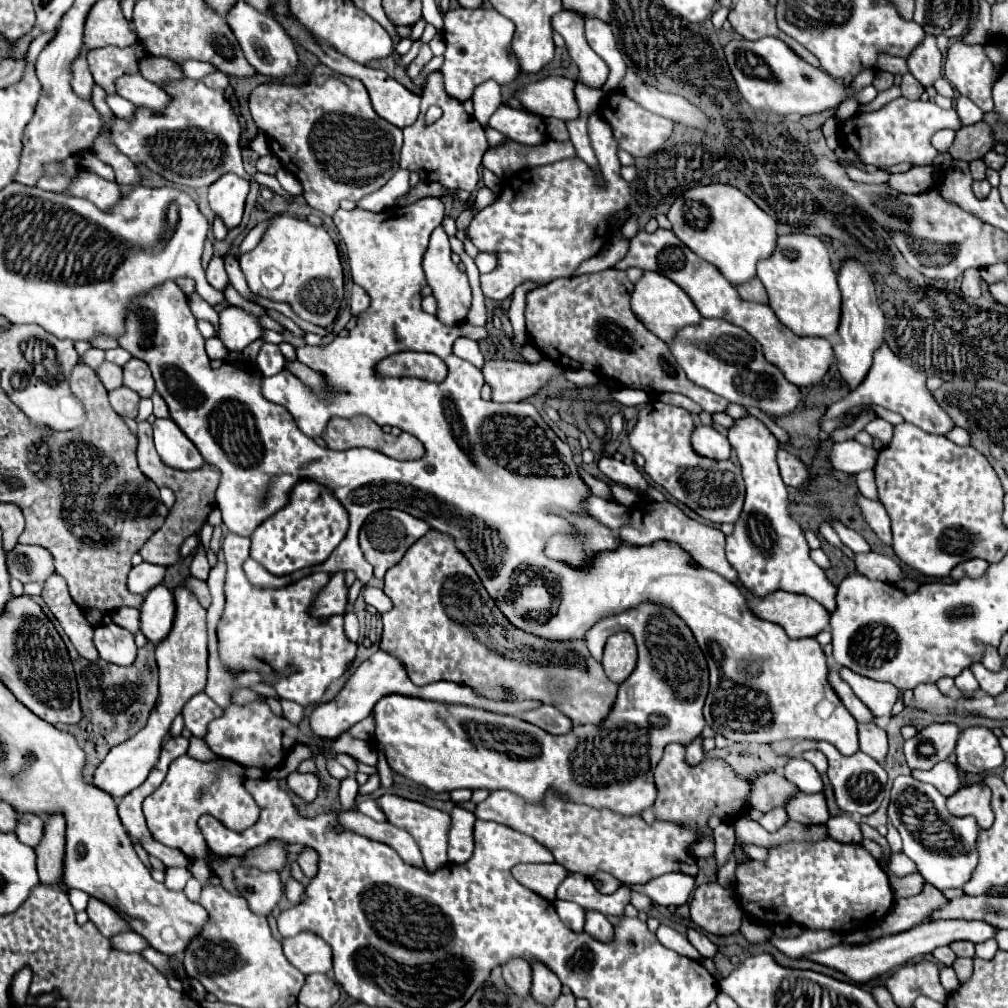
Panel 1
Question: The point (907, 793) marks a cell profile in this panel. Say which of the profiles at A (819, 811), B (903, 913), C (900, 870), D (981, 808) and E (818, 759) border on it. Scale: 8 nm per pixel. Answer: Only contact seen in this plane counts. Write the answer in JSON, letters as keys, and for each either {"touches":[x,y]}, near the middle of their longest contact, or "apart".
{"A":"apart","B":{"touches":[933,886]},"C":{"touches":[910,859]},"D":{"touches":[960,816]},"E":"apart"}

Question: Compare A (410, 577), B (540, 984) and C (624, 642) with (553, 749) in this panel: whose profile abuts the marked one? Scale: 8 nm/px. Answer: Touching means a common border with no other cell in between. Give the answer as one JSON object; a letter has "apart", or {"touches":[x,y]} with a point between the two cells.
{"A":{"touches":[605,717]},"B":"apart","C":{"touches":[636,649]}}

